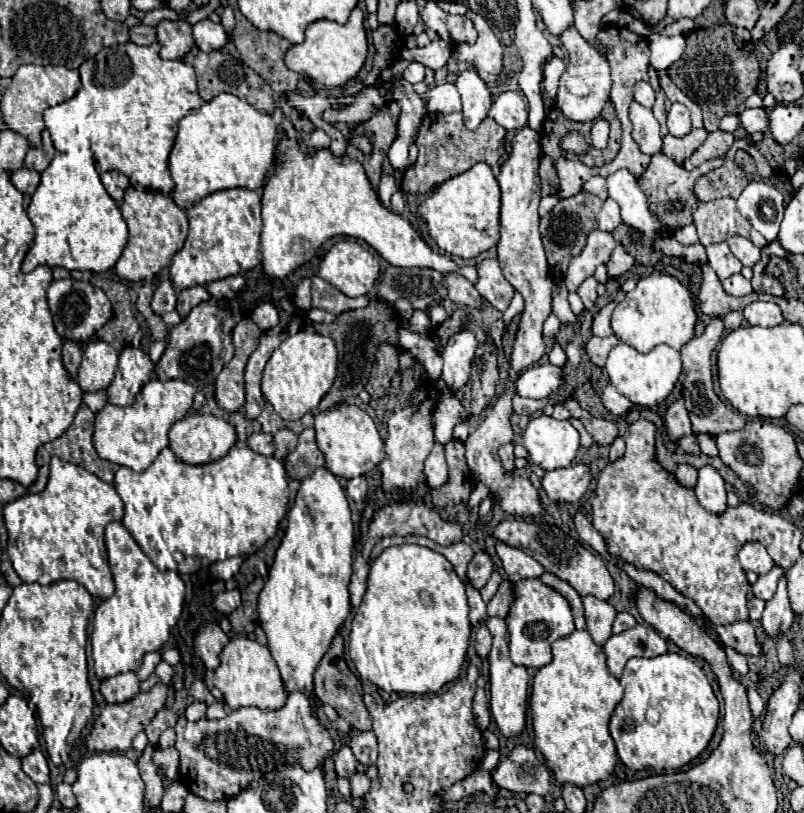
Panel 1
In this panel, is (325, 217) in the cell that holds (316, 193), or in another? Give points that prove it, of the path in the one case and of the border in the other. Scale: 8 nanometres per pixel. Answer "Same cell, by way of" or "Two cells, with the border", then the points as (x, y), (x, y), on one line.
Same cell, by way of (323, 205)

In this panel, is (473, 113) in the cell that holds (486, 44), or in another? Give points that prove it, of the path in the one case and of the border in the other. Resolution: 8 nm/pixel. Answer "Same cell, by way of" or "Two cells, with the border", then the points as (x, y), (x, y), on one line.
Two cells, with the border (471, 65), (476, 68), (482, 80), (487, 82), (487, 85), (492, 86)

